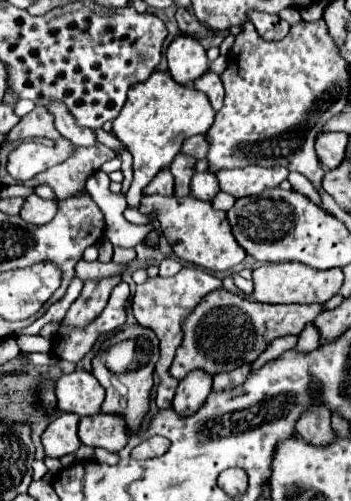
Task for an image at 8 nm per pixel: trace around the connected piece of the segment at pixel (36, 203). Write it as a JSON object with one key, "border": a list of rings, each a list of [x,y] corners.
{"border":[[[36,194],[28,196],[24,200],[24,206],[20,210],[20,216],[30,224],[46,224],[56,214],[56,202],[54,200],[42,200]]]}

